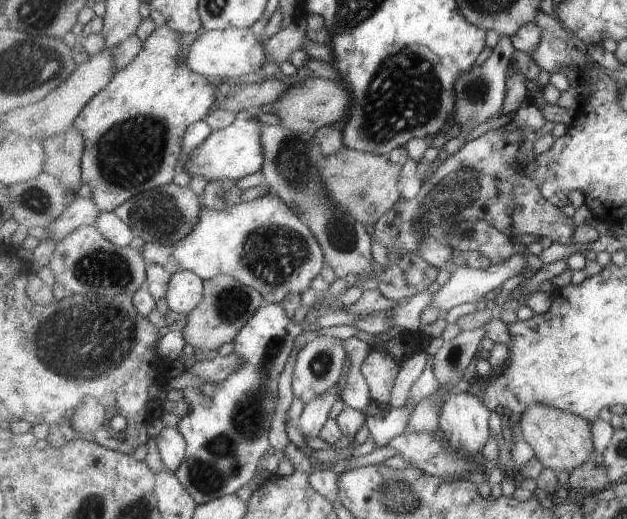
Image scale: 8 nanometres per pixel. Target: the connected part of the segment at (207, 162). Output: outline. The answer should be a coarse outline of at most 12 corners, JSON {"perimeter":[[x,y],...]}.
{"perimeter":[[255,110],[213,132],[183,171],[211,182],[261,170]]}

